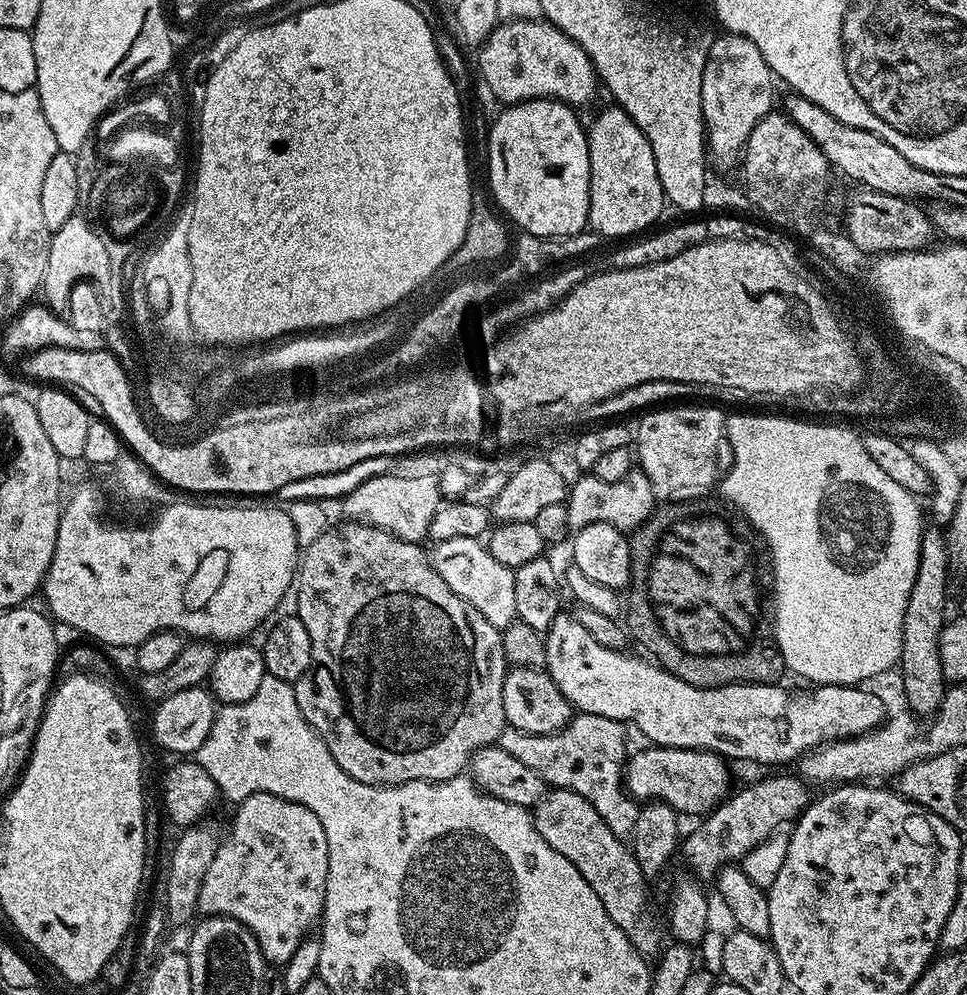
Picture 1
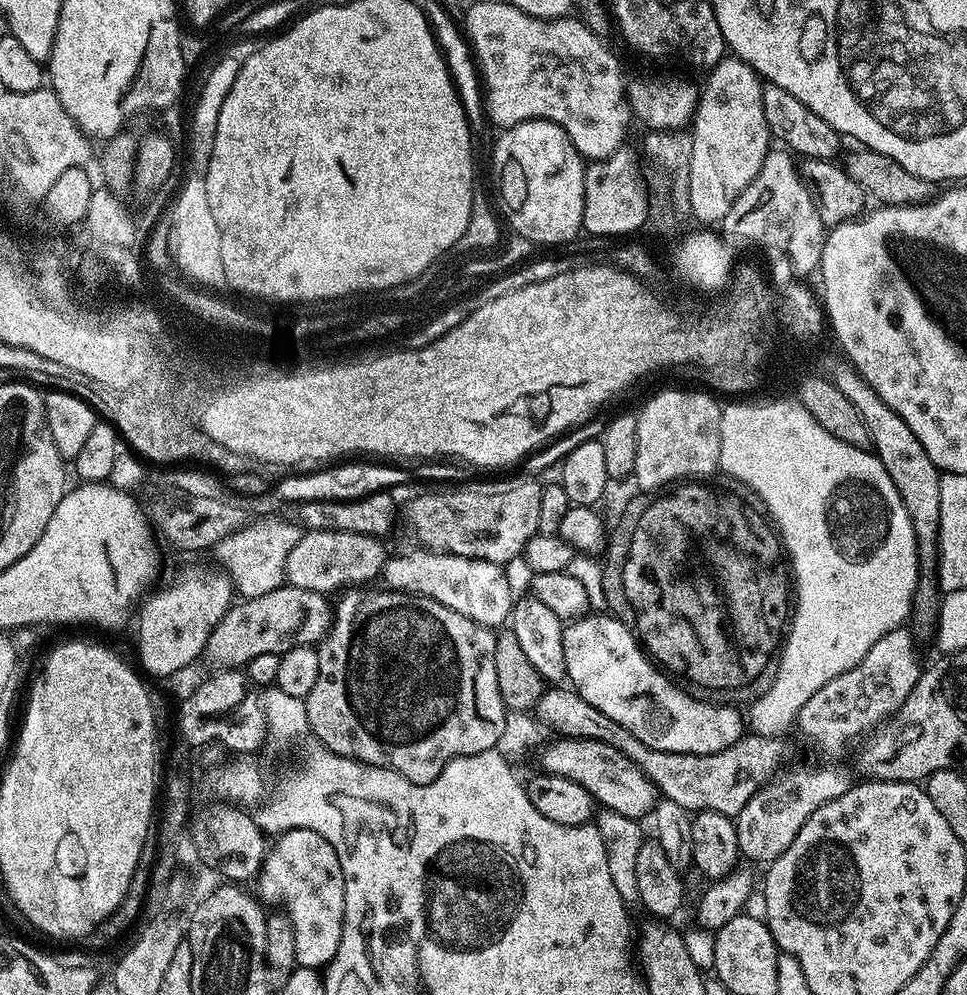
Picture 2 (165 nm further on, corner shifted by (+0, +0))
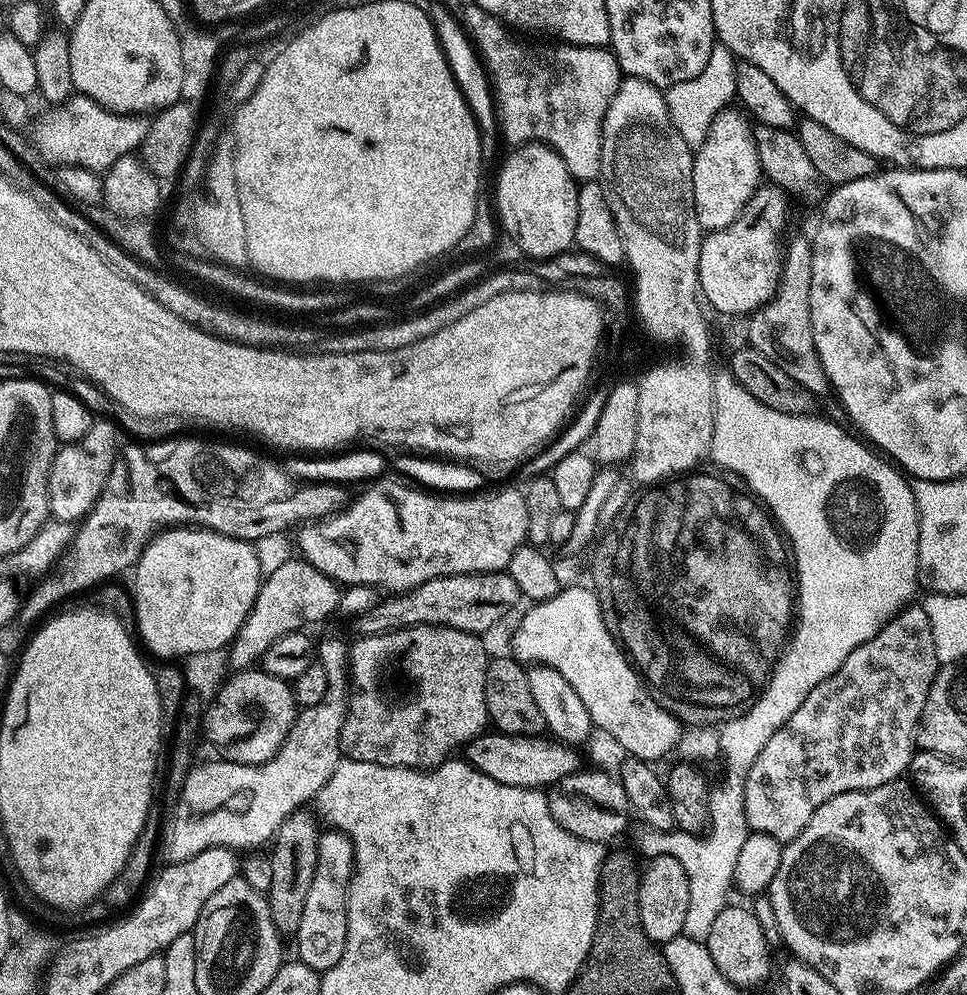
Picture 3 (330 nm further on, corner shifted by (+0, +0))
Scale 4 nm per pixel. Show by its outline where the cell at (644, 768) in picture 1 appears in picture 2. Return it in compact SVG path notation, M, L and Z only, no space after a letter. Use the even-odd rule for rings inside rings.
M560 738L540 756L540 764L549 776L570 778L570 782L578 782L578 786L586 786L593 800L601 809L616 811L632 820L643 821L653 815L658 803L658 793L654 782L650 780L637 764L630 762L626 754L614 750L614 746L606 746L606 742L593 740L569 740Z

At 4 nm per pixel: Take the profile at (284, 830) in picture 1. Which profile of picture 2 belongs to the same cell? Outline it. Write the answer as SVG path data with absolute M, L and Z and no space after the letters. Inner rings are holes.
M290 830L281 832L275 837L276 845L270 851L254 879L254 892L265 905L282 906L294 926L296 945L298 946L298 965L301 968L327 969L328 964L338 954L338 942L342 942L342 926L344 925L344 907L346 906L346 886L342 878L342 866L338 862L338 854L322 834L314 834L314 830Z

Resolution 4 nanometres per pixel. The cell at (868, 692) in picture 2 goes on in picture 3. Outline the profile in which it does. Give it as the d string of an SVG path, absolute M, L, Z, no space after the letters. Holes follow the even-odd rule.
M902 607L872 638L862 642L862 646L858 646L854 650L854 654L850 654L850 658L846 658L846 662L842 662L842 666L838 666L838 670L834 670L834 674L830 674L830 678L826 678L826 682L818 682L818 686L814 686L814 690L810 690L810 694L806 694L806 702L802 702L802 706L798 706L798 710L794 710L794 714L790 714L787 722L780 727L778 734L774 734L774 738L770 738L770 742L766 742L766 746L762 746L762 754L758 754L754 766L750 766L750 774L746 778L744 787L746 818L751 831L766 832L781 842L793 840L795 836L802 834L802 830L806 830L806 822L810 822L810 818L814 818L814 810L818 810L818 806L830 802L830 798L847 792L865 792L871 788L877 788L891 780L901 779L909 771L912 757L918 748L916 733L920 731L920 719L924 713L926 698L930 694L930 686L934 682L937 672L942 667L934 650L934 634L930 630L930 618L926 618L924 607L912 607Z

